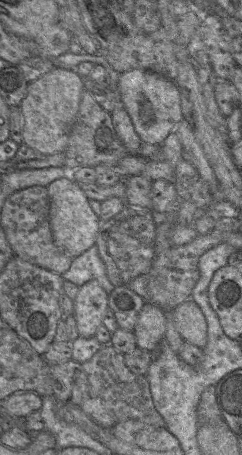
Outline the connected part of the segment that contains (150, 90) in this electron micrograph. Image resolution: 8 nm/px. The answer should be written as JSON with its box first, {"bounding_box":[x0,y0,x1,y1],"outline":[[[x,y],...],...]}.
{"bounding_box":[118,69,183,145],"outline":[[[144,69],[126,71],[119,75],[118,91],[143,143],[161,145],[183,119],[180,89],[162,74]]]}

